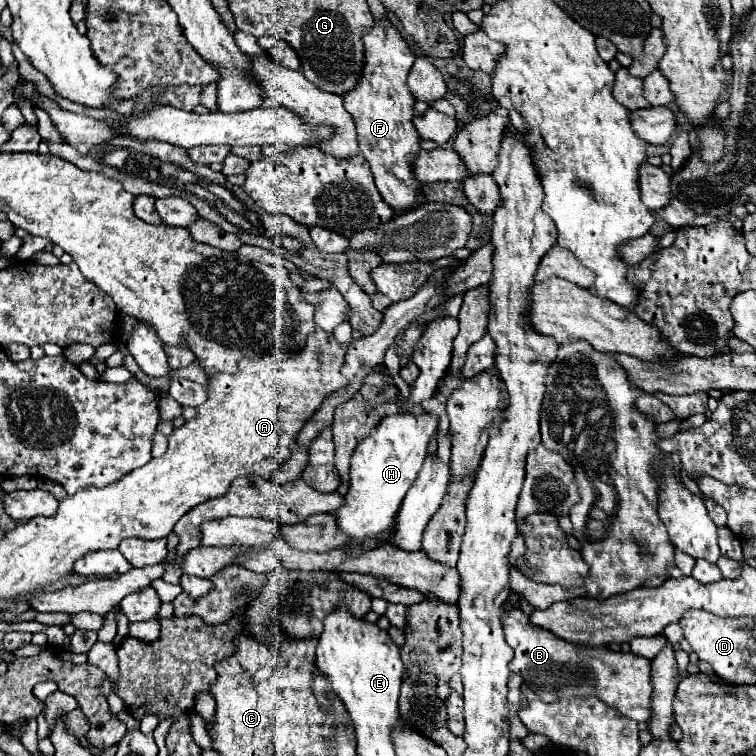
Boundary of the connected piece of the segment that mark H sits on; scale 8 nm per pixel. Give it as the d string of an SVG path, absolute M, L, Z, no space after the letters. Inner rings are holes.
M432 413L390 415L384 417L376 431L354 449L350 465L350 487L344 497L344 505L334 513L338 529L350 539L340 547L340 551L358 557L370 549L378 549L378 545L384 543L384 533L392 527L406 491L412 487L422 469L426 447L436 427L438 417Z

